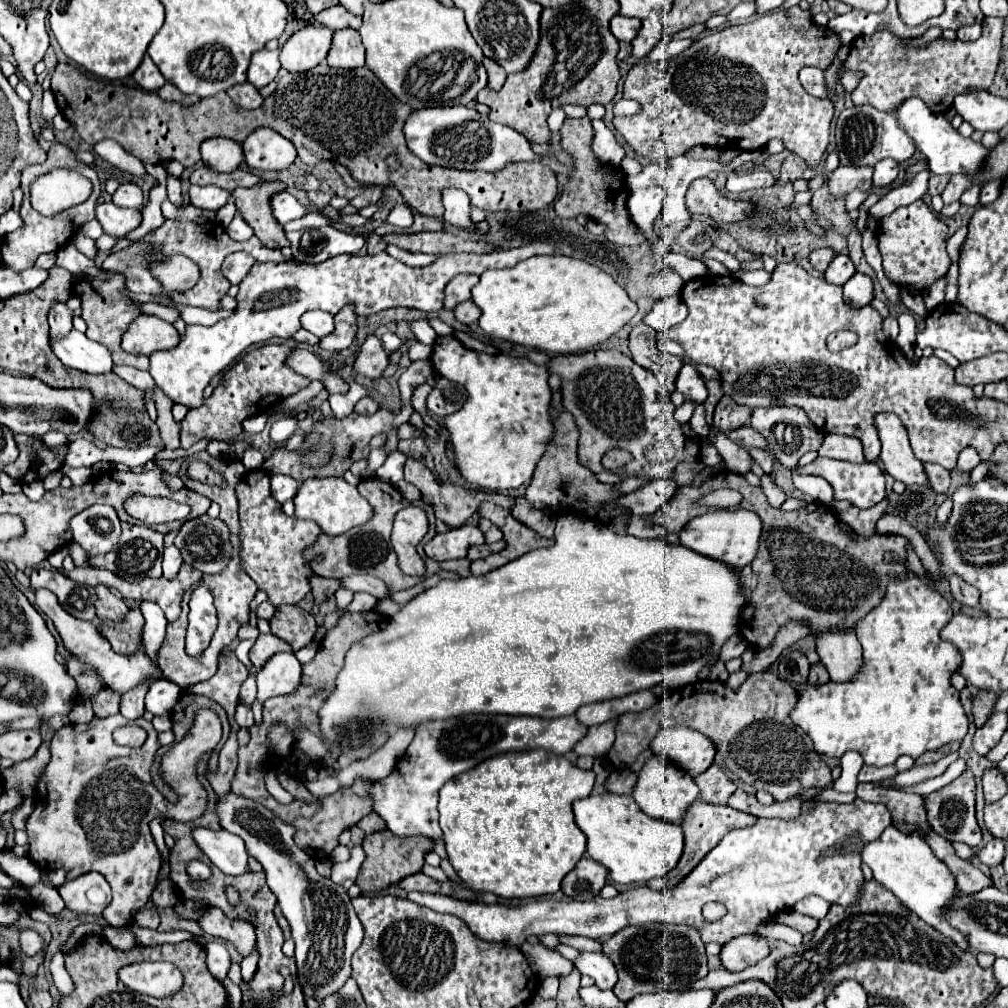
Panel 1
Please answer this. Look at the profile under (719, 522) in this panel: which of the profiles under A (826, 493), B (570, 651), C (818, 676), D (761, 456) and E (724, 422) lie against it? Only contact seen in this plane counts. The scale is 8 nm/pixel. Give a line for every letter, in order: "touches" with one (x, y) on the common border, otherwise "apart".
A: apart
B: touches (710, 556)
C: apart
D: apart
E: apart

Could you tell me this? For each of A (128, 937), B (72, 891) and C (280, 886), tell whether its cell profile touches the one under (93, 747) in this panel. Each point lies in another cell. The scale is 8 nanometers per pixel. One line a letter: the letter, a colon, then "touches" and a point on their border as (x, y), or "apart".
A: touches (118, 926)
B: touches (89, 871)
C: apart

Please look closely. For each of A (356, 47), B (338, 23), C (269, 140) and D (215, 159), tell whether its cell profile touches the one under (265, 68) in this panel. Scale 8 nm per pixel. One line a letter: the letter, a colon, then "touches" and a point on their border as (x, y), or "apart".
A: apart
B: apart
C: apart
D: apart

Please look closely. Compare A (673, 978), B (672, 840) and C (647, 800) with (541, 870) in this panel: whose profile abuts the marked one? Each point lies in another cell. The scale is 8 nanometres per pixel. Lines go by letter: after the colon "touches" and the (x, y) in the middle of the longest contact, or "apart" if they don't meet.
A: apart
B: touches (577, 825)
C: apart

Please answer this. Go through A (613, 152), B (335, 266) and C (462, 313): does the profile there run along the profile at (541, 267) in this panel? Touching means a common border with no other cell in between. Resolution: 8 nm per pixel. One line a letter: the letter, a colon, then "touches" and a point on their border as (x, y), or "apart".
A: apart
B: touches (516, 262)
C: touches (478, 309)

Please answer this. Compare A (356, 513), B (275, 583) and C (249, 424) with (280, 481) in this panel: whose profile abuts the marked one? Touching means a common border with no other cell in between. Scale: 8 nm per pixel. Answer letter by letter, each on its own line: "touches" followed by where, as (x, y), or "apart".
A: touches (296, 492)
B: touches (271, 491)
C: apart

